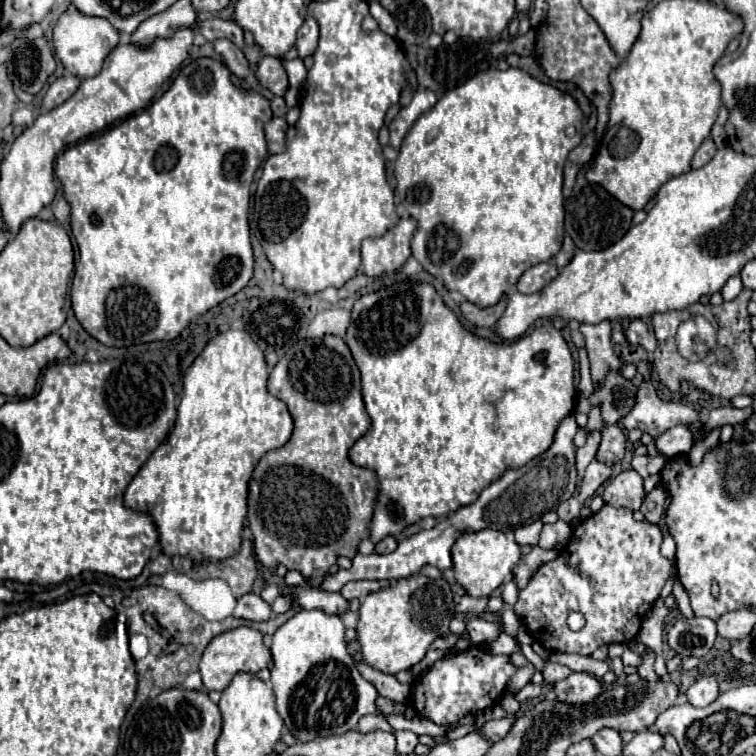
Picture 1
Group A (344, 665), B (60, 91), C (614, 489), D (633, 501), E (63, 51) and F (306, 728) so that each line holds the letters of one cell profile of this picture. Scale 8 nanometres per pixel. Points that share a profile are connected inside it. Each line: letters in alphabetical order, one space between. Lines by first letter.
A F
B
C D
E

